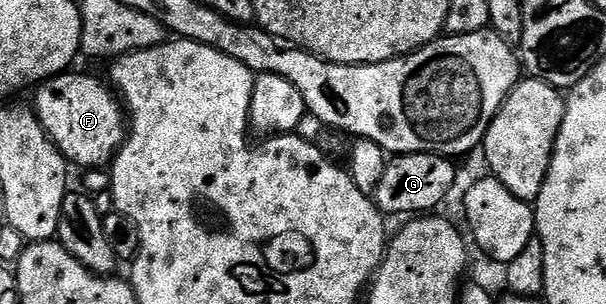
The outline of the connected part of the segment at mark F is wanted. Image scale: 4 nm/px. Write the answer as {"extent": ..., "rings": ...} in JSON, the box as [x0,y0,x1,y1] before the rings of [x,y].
{"extent":[33,71,129,167],"rings":[[[66,71],[38,86],[33,108],[51,142],[68,162],[84,167],[107,167],[123,146],[129,132],[125,109],[120,98],[106,80],[82,77],[76,71]]]}

